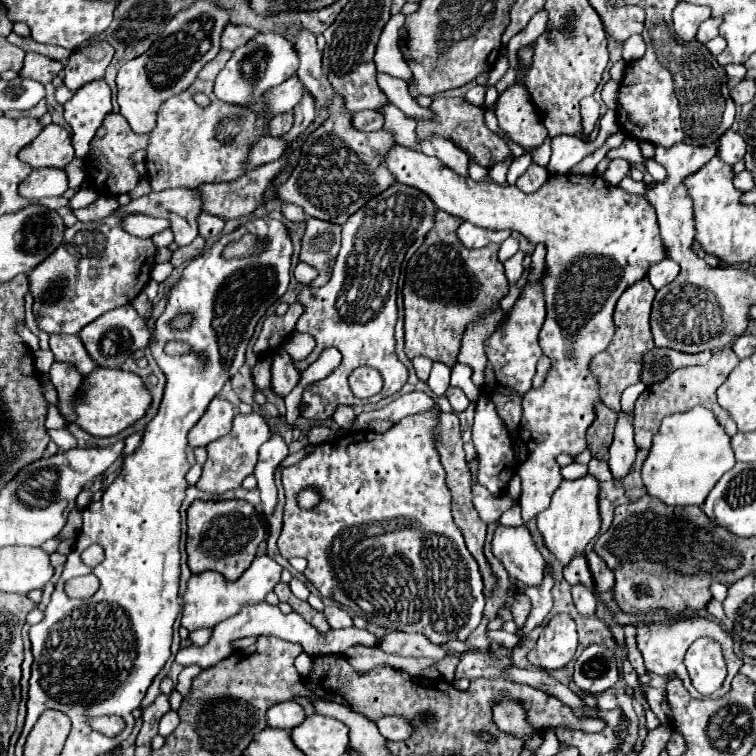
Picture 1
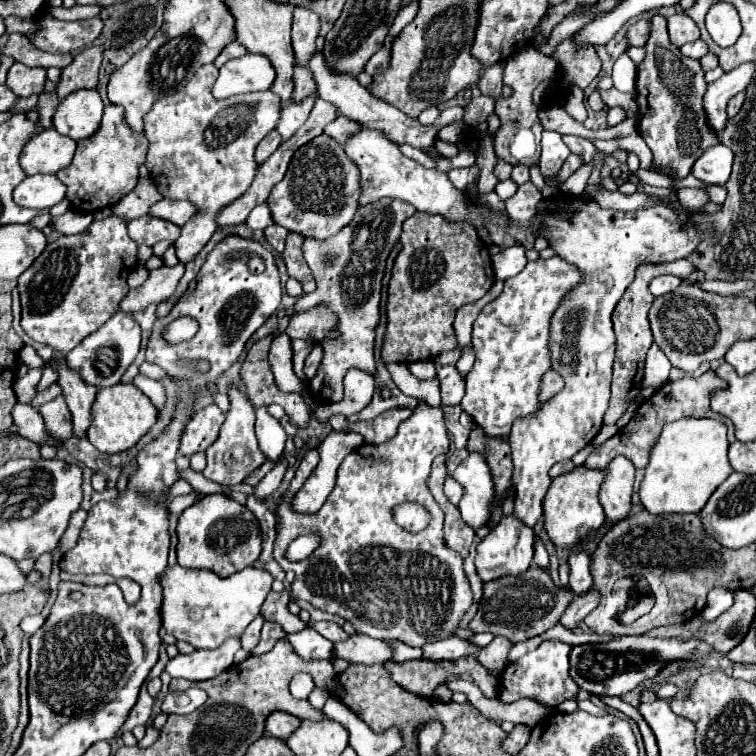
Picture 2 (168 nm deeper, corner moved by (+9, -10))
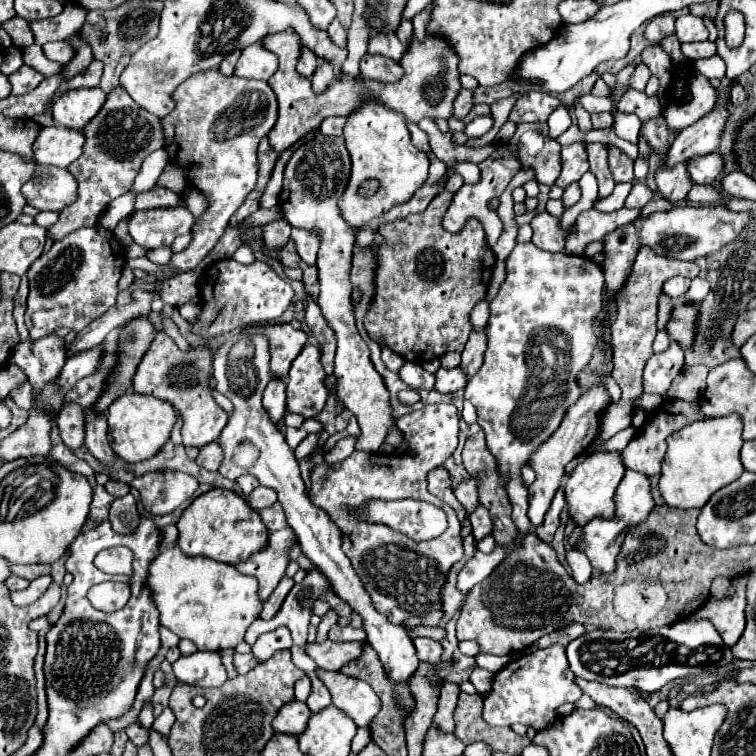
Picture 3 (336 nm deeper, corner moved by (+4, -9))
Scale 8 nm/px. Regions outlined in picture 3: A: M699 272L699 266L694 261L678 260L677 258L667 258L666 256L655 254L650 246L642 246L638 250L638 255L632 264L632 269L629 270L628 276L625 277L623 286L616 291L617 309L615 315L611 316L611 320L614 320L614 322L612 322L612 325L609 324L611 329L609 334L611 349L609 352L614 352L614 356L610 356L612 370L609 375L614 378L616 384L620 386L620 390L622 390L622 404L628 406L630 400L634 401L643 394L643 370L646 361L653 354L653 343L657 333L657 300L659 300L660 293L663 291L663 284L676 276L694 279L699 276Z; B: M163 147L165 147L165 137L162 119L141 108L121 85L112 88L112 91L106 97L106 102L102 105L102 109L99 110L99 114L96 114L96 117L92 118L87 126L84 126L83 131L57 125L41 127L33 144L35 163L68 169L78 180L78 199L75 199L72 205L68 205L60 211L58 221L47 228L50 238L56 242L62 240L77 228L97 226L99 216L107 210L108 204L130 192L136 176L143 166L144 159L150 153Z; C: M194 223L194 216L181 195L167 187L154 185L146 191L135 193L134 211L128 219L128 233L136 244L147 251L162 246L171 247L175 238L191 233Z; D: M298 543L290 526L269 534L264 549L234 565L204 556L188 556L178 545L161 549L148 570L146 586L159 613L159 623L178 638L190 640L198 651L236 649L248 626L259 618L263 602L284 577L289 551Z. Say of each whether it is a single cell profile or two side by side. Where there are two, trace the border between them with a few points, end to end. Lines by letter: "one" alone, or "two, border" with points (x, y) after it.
A: one
B: two, border (83, 131), (82, 152), (68, 168)
C: two, border (181, 200), (172, 206), (157, 206), (134, 211)
D: two, border (234, 565), (241, 573), (250, 575), (257, 582), (257, 597), (262, 602)

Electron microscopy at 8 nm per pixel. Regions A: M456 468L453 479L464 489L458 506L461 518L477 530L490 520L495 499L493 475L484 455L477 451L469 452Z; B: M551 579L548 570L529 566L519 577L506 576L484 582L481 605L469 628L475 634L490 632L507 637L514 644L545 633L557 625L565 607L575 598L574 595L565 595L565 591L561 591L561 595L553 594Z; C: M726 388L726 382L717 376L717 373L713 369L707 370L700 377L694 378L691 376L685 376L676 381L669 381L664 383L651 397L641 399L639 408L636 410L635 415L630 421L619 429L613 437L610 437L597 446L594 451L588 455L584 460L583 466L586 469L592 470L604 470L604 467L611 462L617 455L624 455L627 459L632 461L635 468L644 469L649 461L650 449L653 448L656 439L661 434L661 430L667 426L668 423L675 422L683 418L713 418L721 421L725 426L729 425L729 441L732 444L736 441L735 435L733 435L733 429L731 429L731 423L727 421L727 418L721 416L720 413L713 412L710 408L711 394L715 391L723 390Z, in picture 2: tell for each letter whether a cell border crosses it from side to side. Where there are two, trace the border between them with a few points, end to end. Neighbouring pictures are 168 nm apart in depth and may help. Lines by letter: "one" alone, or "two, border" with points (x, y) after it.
A: one
B: one
C: one

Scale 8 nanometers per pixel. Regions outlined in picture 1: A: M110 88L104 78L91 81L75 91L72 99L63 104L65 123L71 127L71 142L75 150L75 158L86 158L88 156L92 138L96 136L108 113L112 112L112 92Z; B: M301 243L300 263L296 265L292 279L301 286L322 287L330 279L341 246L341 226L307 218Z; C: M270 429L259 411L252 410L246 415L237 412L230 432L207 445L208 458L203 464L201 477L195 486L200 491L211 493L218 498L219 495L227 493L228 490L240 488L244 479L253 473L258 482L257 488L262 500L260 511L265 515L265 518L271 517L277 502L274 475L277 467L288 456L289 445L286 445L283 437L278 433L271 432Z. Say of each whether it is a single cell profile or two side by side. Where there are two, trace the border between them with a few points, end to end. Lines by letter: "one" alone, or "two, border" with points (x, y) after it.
A: one
B: two, border (300, 262), (310, 264), (317, 271), (316, 276), (309, 285)
C: two, border (272, 432), (259, 447), (257, 462), (253, 472)

